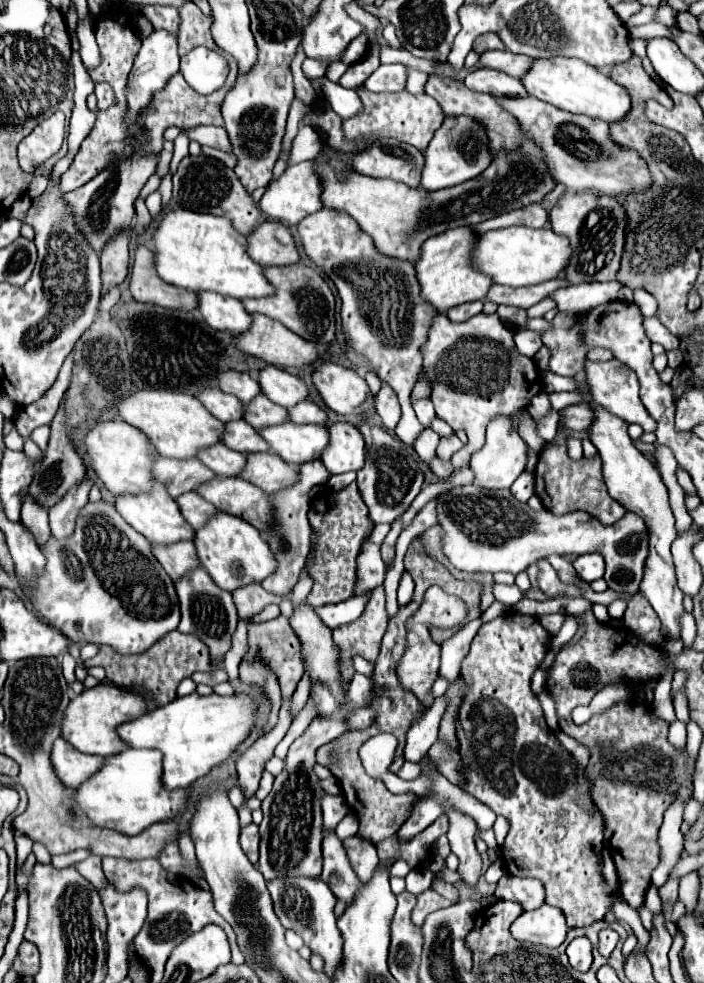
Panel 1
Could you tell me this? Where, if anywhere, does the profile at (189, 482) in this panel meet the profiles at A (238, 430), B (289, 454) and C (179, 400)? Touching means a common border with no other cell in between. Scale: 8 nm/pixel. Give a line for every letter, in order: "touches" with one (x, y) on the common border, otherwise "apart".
A: apart
B: apart
C: touches (176, 458)

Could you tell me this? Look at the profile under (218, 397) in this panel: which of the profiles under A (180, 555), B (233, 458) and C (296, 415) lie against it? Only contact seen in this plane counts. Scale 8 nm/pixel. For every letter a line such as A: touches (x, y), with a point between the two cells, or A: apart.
A: apart
B: apart
C: apart

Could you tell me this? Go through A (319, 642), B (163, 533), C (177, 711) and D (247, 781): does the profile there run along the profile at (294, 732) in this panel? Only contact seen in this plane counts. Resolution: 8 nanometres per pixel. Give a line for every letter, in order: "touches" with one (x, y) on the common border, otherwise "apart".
A: touches (315, 704)
B: apart
C: apart
D: touches (283, 737)

